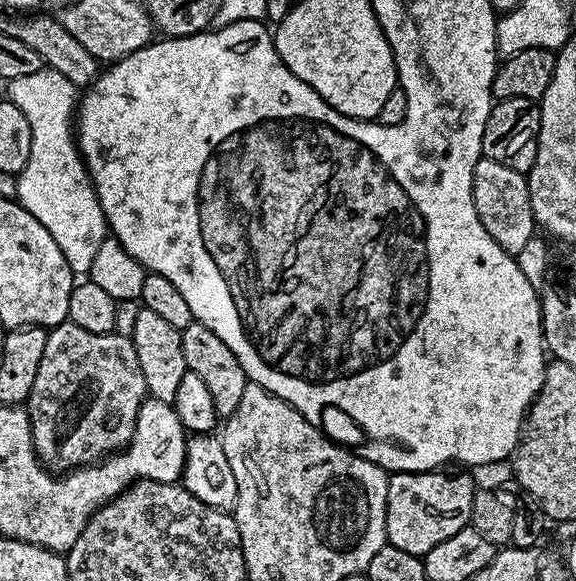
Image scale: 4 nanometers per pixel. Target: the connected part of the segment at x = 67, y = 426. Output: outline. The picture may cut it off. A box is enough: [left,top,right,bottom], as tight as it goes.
[26,321,147,473]

